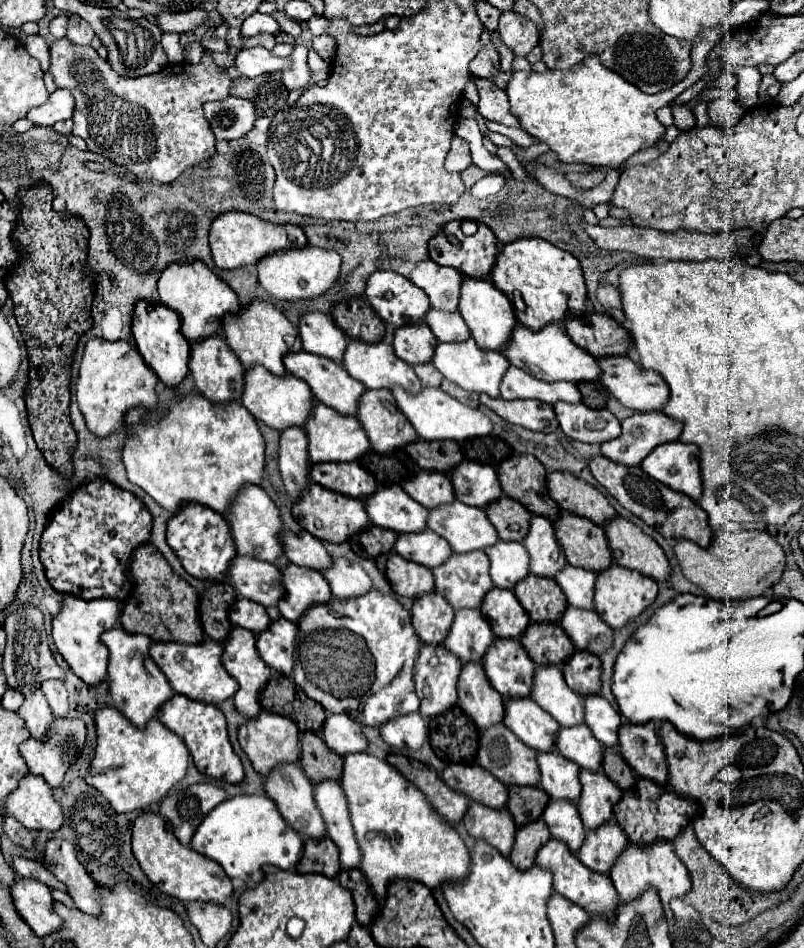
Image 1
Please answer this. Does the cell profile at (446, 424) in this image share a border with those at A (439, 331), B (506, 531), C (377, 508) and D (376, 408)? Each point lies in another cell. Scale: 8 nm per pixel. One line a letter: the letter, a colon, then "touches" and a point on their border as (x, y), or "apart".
A: apart
B: apart
C: apart
D: touches (403, 414)

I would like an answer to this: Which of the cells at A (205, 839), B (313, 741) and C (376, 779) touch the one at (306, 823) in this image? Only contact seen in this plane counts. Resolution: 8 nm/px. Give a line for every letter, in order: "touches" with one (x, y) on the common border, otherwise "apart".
A: touches (283, 816)
B: touches (305, 773)
C: apart

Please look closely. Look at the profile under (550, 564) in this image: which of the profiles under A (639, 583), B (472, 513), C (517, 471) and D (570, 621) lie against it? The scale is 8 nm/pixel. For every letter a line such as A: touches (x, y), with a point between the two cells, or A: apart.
A: apart
B: apart
C: touches (544, 516)
D: apart

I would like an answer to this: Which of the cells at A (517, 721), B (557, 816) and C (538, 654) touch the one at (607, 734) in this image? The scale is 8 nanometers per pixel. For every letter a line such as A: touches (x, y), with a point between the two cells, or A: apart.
A: apart
B: apart
C: apart

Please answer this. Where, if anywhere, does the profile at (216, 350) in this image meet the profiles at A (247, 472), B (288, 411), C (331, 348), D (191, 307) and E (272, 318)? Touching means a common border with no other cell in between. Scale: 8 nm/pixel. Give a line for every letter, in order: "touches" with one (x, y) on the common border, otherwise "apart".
A: touches (217, 403)
B: touches (243, 386)
C: apart
D: touches (205, 338)
E: touches (233, 351)

